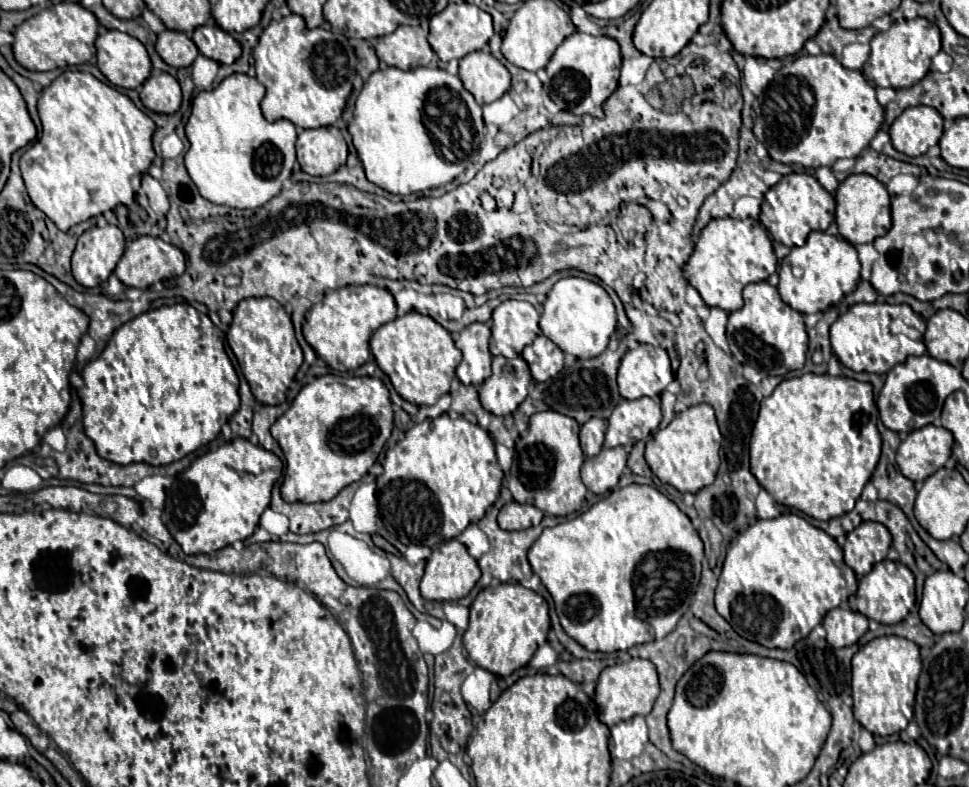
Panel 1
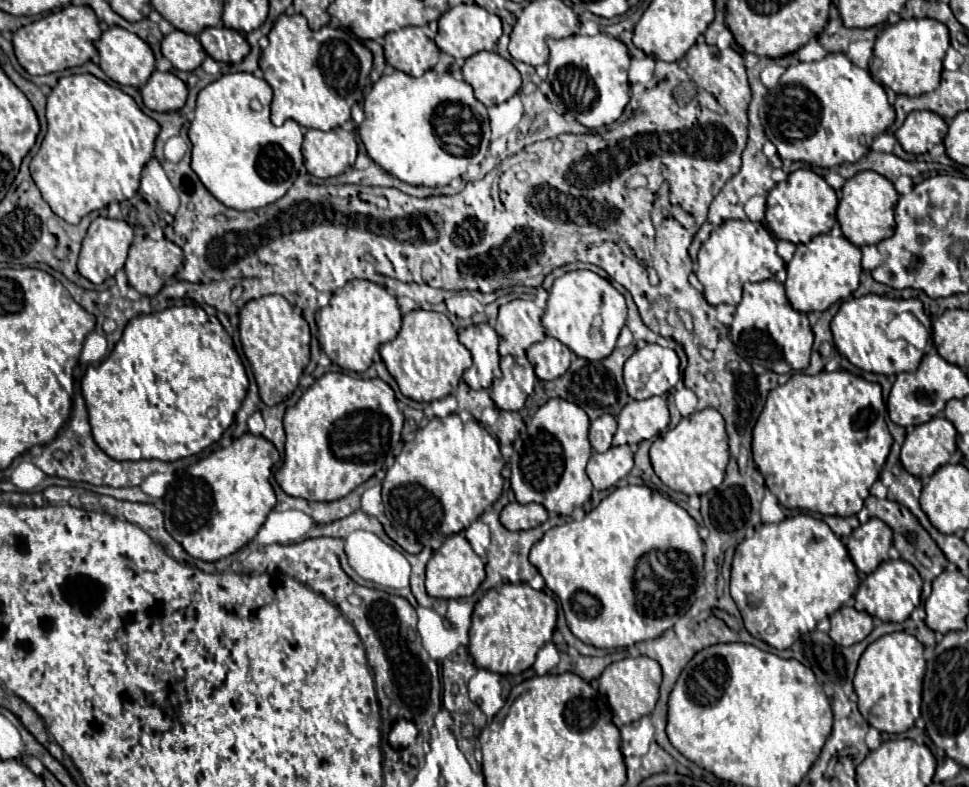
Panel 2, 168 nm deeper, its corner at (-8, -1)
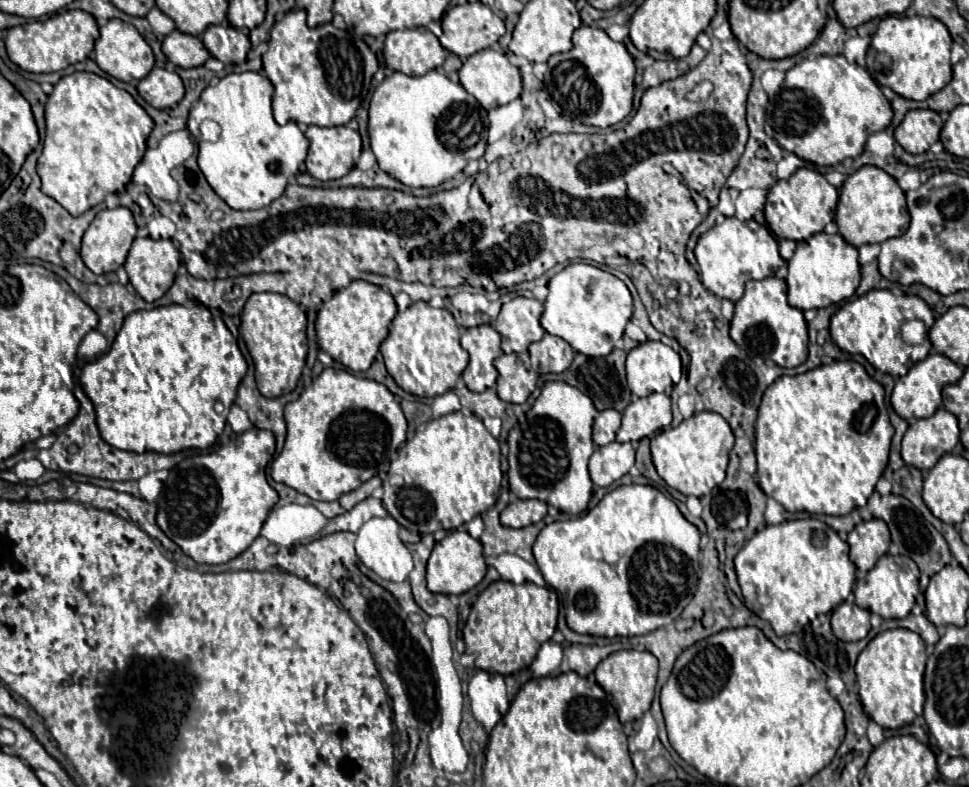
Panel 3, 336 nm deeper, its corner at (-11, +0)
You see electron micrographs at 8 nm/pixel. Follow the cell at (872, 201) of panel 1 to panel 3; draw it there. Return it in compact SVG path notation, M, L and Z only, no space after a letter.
M861 166L843 182L835 222L839 226L839 234L857 248L863 244L881 244L889 238L901 236L909 228L905 192L899 188L897 180L887 176L887 172L883 172L881 168Z

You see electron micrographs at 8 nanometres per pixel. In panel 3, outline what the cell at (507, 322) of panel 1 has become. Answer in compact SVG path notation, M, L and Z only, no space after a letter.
M513 298L503 304L493 328L501 334L501 348L505 354L525 352L531 342L543 338L545 330L539 324L543 304L534 298Z

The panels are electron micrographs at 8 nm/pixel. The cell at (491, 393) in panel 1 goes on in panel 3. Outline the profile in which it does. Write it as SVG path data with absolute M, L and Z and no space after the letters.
M503 354L495 360L495 368L499 370L497 378L497 394L505 402L523 404L535 388L533 374L523 366L517 354Z

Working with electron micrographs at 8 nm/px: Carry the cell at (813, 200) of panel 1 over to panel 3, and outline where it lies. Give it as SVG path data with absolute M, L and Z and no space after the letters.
M801 168L787 180L777 180L777 184L767 192L765 218L777 238L789 238L795 242L807 240L813 234L823 232L823 228L833 222L837 198L837 190L823 178L823 174L809 168Z

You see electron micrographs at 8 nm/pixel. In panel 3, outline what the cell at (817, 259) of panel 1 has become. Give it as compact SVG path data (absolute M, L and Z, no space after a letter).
M813 234L805 242L797 242L795 254L787 262L789 276L787 282L787 300L791 306L799 310L809 308L825 308L829 304L837 304L855 296L855 290L861 280L861 266L859 266L857 248L847 244L841 234Z

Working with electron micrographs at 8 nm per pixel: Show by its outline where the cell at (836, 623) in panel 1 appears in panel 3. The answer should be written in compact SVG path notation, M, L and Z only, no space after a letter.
M839 604L831 614L833 634L843 642L855 642L867 636L869 632L869 610L855 604Z

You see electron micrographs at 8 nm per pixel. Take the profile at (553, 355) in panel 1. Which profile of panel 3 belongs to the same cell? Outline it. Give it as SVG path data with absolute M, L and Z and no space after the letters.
M545 334L539 342L533 342L529 346L529 355L531 366L539 374L549 374L563 372L565 368L569 368L575 352L563 338Z

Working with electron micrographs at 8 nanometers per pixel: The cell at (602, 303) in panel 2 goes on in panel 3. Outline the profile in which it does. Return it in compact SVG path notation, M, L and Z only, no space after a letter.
M575 262L555 274L549 284L549 294L543 304L541 326L585 356L607 356L623 338L625 324L633 314L633 300L627 286L597 266Z

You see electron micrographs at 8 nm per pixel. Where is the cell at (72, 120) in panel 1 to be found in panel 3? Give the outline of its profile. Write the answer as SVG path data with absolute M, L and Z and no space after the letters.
M73 72L55 84L45 106L45 122L47 136L37 162L37 174L41 176L43 192L57 200L71 216L87 212L89 208L101 204L105 194L119 192L125 184L129 184L131 174L147 148L147 136L153 130L153 120L129 92L93 72Z

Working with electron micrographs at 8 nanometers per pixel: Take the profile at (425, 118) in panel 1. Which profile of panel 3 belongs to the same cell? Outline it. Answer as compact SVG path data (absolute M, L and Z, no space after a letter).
M431 70L425 76L407 76L393 72L371 96L369 104L369 140L379 168L409 188L439 186L461 172L471 158L481 158L487 148L487 112L465 92L461 84L451 82L443 72Z

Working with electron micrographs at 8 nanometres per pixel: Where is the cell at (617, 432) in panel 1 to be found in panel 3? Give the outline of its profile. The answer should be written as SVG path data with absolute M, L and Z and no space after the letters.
M651 394L633 400L623 412L623 424L617 442L639 442L653 432L671 424L671 398L667 394Z

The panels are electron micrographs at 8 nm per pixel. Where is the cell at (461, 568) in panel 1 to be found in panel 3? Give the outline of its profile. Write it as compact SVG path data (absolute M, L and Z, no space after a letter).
M451 530L441 542L435 542L431 558L427 562L427 588L435 594L463 594L477 586L485 576L487 564L483 556L483 546L479 540L471 538L467 530Z

